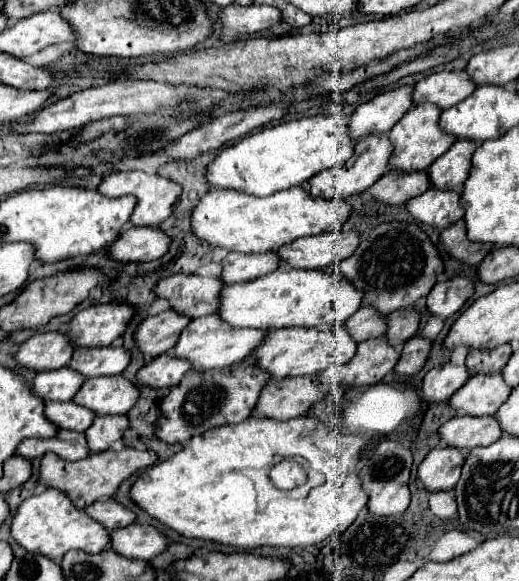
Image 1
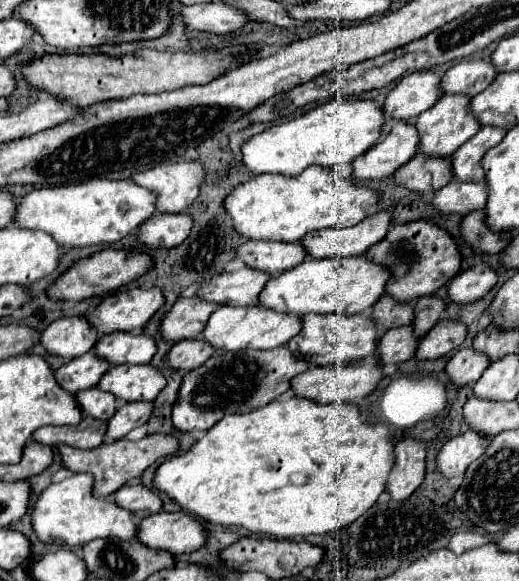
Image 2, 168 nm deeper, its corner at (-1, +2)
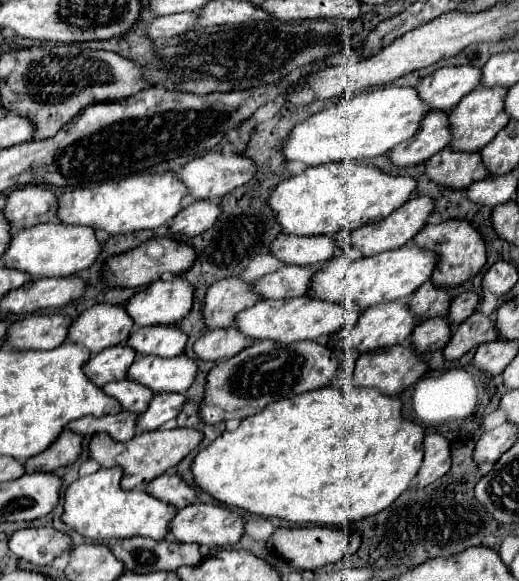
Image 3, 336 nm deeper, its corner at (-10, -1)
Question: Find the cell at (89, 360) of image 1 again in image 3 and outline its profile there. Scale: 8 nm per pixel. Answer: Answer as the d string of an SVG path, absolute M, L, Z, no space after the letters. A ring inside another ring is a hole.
M152 325L138 327L128 337L128 345L142 355L160 355L160 357L176 357L184 351L188 335L180 331L176 325Z

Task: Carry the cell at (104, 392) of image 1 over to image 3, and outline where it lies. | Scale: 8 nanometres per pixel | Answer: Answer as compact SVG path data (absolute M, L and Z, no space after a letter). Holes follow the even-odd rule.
M138 355L128 371L128 379L152 387L154 393L186 393L198 375L198 365L186 355L172 359Z

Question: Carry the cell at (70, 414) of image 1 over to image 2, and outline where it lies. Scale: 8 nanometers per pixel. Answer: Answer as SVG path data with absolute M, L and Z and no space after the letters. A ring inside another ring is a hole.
M99 388L77 392L75 400L83 410L83 416L109 420L115 412L115 396L107 396L107 392L99 392Z

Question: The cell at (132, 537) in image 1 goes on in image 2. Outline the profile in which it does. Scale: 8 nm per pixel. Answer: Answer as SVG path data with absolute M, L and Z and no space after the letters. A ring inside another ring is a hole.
M157 512L151 514L147 518L143 518L137 526L137 540L147 546L147 548L155 548L155 550L167 550L169 554L185 554L185 552L193 552L199 550L205 544L205 536L203 536L203 526L199 522L195 522L193 516L189 516L187 512L177 512L177 514L169 514L169 512Z

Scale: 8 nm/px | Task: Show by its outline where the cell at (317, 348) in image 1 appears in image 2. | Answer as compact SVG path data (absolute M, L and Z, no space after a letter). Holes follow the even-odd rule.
M305 314L301 320L301 332L293 336L287 342L287 348L297 356L299 360L305 360L309 366L337 366L337 364L349 364L355 360L361 360L369 354L373 354L377 342L377 326L369 316L345 316L345 314Z

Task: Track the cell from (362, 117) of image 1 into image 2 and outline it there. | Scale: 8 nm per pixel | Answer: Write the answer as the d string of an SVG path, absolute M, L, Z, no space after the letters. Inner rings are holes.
M413 72L399 80L399 84L385 96L383 114L395 120L413 122L423 110L431 108L439 98L439 74Z

